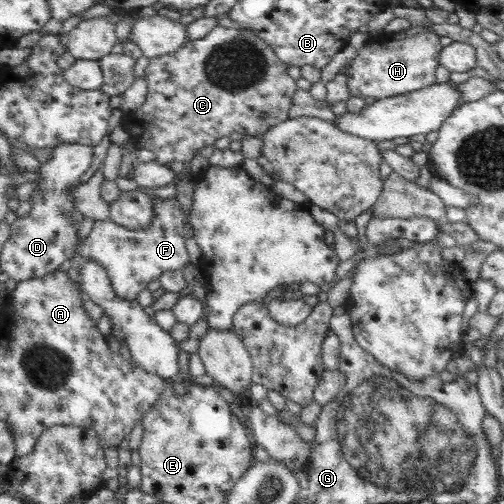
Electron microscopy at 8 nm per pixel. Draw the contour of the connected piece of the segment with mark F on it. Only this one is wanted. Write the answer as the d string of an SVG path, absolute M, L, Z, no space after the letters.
M161 193L152 200L155 216L150 227L133 230L110 218L97 220L83 241L79 254L86 260L95 260L107 270L115 292L124 300L135 303L135 298L164 272L179 271L189 265L189 236L185 236L186 214L179 200L170 193Z

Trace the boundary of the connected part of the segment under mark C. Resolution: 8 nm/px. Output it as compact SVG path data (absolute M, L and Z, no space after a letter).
M217 25L211 32L207 32L203 38L189 41L179 52L173 52L173 54L150 60L144 74L149 87L147 100L139 110L135 110L133 118L129 116L129 122L123 122L123 124L127 126L127 130L131 130L133 136L140 138L140 148L151 150L155 154L155 160L157 160L157 162L167 166L169 166L171 162L187 162L193 158L196 150L203 148L203 146L211 146L217 138L223 138L223 136L228 137L232 132L236 132L240 135L261 136L267 128L273 127L275 124L288 119L291 97L298 88L294 80L287 75L286 68L287 66L281 63L281 60L277 59L273 50L265 44L265 42L261 41L258 36L255 36L254 33L251 33L247 29L234 30L233 28L222 28Z

